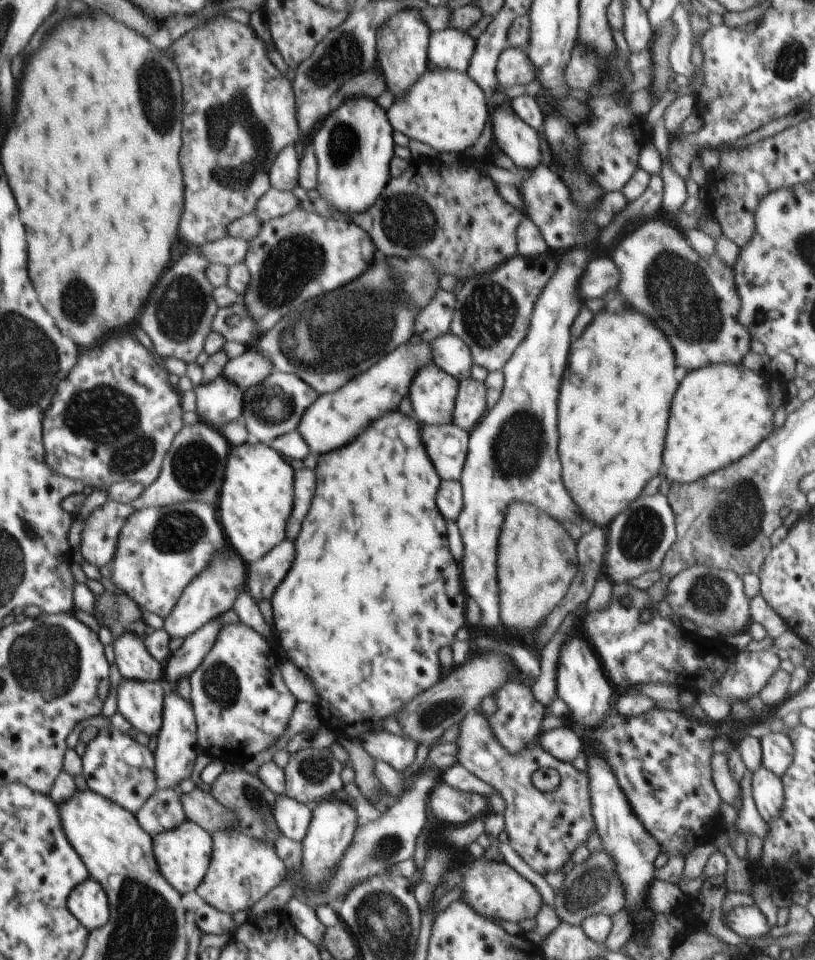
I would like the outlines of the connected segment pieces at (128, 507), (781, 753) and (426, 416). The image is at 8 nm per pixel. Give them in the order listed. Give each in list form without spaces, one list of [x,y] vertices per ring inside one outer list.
[[[108,499],[87,516],[79,546],[87,562],[100,569],[114,558],[120,531],[134,511],[131,504]]]
[[[774,733],[759,739],[763,748],[763,766],[782,777],[791,768],[795,755],[792,739],[784,733]]]
[[[430,361],[415,372],[407,397],[411,400],[412,414],[420,423],[427,425],[449,425],[452,423],[459,380],[448,374],[442,367]]]

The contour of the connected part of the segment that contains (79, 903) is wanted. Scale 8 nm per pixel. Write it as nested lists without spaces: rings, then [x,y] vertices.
[[[92,877],[76,886],[67,900],[70,912],[89,930],[104,926],[109,919],[109,898]]]

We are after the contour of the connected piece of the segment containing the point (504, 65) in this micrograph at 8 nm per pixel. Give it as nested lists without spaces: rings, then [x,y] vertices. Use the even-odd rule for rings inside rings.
[[[508,46],[500,53],[496,65],[499,84],[504,87],[524,86],[535,79],[534,68],[526,49]]]

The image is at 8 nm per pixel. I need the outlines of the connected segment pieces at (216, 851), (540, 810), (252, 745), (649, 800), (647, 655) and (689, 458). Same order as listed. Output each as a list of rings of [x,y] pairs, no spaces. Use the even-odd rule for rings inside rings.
[[[235,828],[216,831],[211,837],[213,840],[213,851],[210,864],[205,877],[195,890],[210,906],[231,915],[240,912],[240,910],[249,912],[252,906],[268,893],[269,890],[282,884],[287,873],[286,865],[278,856],[276,849],[268,846],[266,841],[255,839],[237,831]]]
[[[484,712],[468,713],[461,720],[460,737],[457,743],[460,745],[457,762],[464,765],[466,770],[472,771],[480,780],[489,784],[494,790],[500,793],[505,800],[505,830],[509,836],[509,844],[522,857],[522,860],[542,875],[550,872],[560,872],[564,864],[571,860],[574,850],[578,846],[585,845],[590,838],[591,831],[595,831],[595,820],[591,809],[591,796],[589,778],[587,772],[576,769],[572,763],[562,762],[546,752],[538,743],[523,748],[516,754],[511,753],[496,738],[490,726],[488,716]],[[539,768],[554,768],[560,774],[558,788],[550,792],[542,792],[532,783],[532,774]]]
[[[242,621],[222,624],[212,650],[188,679],[191,684],[190,703],[195,714],[200,749],[212,759],[220,759],[236,766],[243,766],[255,754],[277,744],[286,732],[298,702],[283,681],[280,651],[277,646],[266,641],[260,633]]]
[[[611,706],[610,714],[595,729],[581,730],[582,752],[590,751],[603,753],[605,761],[628,804],[632,807],[638,820],[645,826],[645,829],[656,839],[661,846],[661,852],[672,857],[682,857],[696,848],[699,844],[708,844],[707,838],[711,834],[726,833],[724,818],[720,815],[721,796],[715,787],[711,758],[713,757],[712,741],[717,737],[714,723],[706,723],[702,720],[693,719],[684,712],[664,707],[654,707],[648,712],[638,716],[624,716],[615,706]]]
[[[623,582],[621,585],[612,584],[611,592],[613,595],[610,604],[605,609],[602,609],[601,611],[584,614],[584,616],[586,616],[586,618],[584,618],[584,636],[586,636],[587,640],[589,640],[589,643],[591,644],[591,647],[599,656],[601,660],[601,665],[603,666],[603,671],[605,672],[608,680],[609,678],[610,680],[613,680],[613,684],[622,686],[622,688],[628,688],[628,686],[635,687],[638,683],[647,683],[650,681],[672,683],[676,687],[678,687],[679,690],[691,690],[696,696],[700,693],[715,694],[721,696],[721,698],[725,698],[732,705],[737,702],[742,702],[746,704],[750,696],[754,696],[754,694],[759,693],[763,689],[763,686],[766,686],[766,683],[768,682],[768,680],[770,680],[772,674],[774,674],[774,672],[776,672],[776,670],[779,669],[781,660],[778,658],[778,655],[776,654],[775,650],[752,652],[748,652],[747,650],[737,650],[735,647],[732,647],[730,644],[728,644],[724,638],[706,639],[702,637],[698,632],[694,633],[692,631],[676,628],[676,625],[674,625],[674,623],[670,620],[669,617],[664,616],[662,618],[662,616],[659,615],[658,605],[652,605],[649,602],[649,596],[647,591],[638,590],[637,588],[630,586],[630,584]],[[624,597],[630,598],[632,600],[632,603],[630,603],[628,606],[625,606],[622,603],[622,599]],[[646,607],[648,607],[651,610],[651,613],[653,614],[653,619],[649,623],[642,623],[639,620],[639,614],[641,613],[641,610]]]
[[[741,363],[710,364],[700,370],[688,372],[686,378],[680,382],[674,402],[670,406],[666,448],[662,456],[666,466],[666,478],[672,483],[690,484],[739,461],[772,432],[774,411],[785,404],[787,399],[784,378],[778,380],[768,371],[756,373]]]

